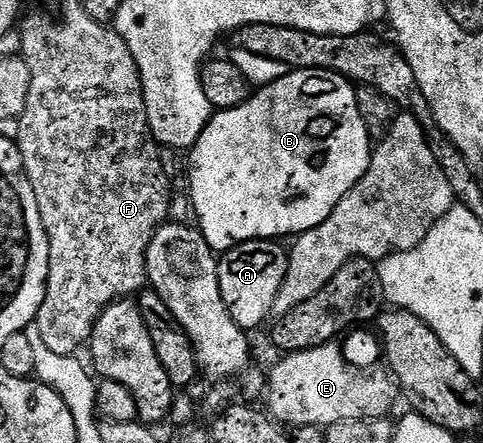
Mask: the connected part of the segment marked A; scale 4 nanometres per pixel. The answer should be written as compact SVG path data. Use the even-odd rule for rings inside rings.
M249 240L243 244L235 244L221 253L218 261L220 294L236 326L253 330L260 327L266 319L271 319L276 294L280 294L280 286L284 282L284 274L290 261L287 249L280 245L278 240Z

